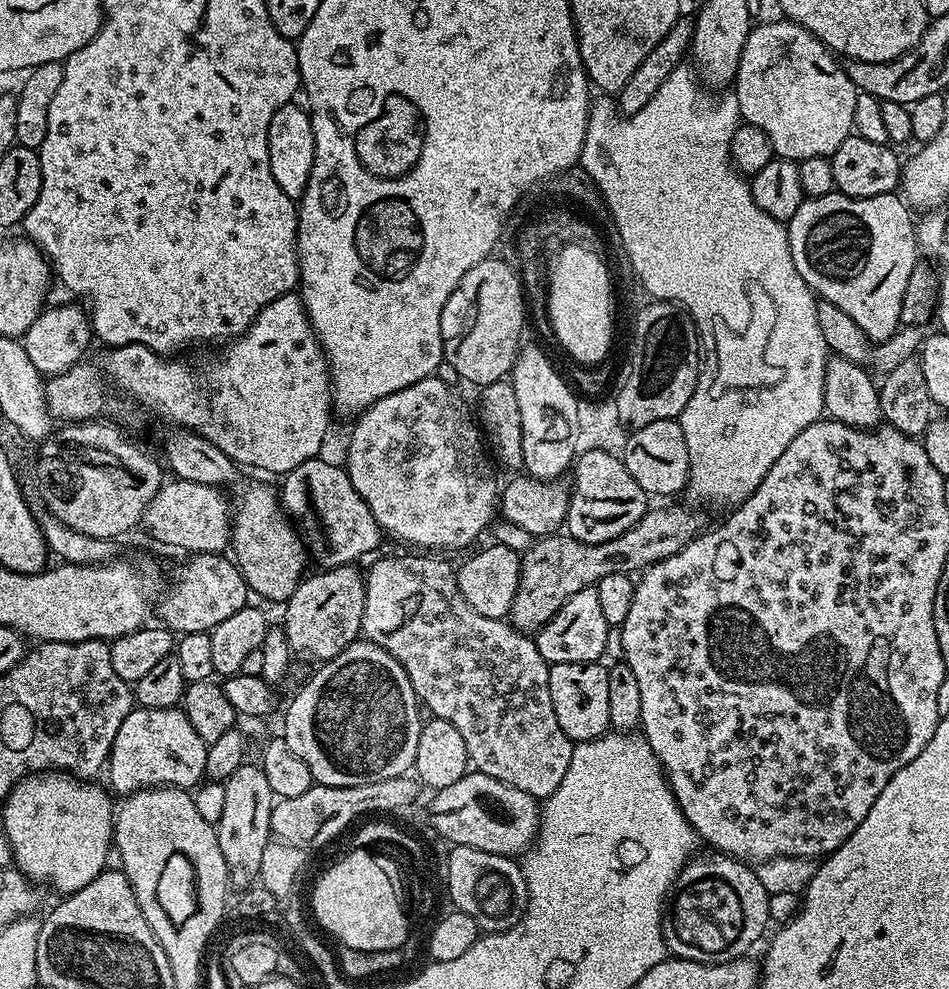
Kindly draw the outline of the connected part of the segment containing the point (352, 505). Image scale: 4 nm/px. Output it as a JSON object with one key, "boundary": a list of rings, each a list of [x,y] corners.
{"boundary":[[[324,459],[302,462],[302,466],[283,477],[284,485],[278,488],[285,513],[298,525],[311,559],[315,563],[317,560],[321,569],[356,564],[359,556],[379,546],[382,537],[382,529],[374,514],[370,514],[370,506],[366,506],[362,494],[354,490],[354,482],[350,482],[347,471]]]}

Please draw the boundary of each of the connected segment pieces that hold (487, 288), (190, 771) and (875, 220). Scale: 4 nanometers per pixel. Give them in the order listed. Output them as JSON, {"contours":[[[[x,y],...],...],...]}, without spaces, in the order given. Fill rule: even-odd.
{"contours":[[[[489,258],[478,262],[478,266],[474,266],[470,270],[466,270],[466,274],[462,278],[462,282],[458,282],[458,286],[454,290],[454,294],[450,294],[450,298],[446,302],[446,306],[442,310],[442,338],[444,339],[444,359],[448,361],[454,370],[457,371],[461,381],[469,380],[470,383],[476,386],[483,386],[490,383],[496,383],[499,380],[505,379],[511,373],[513,364],[516,361],[516,356],[519,355],[522,340],[520,335],[524,332],[524,320],[526,321],[526,305],[524,303],[524,285],[521,284],[517,269],[511,263],[508,263],[499,258]]],[[[133,707],[126,722],[118,726],[112,753],[108,755],[106,776],[112,779],[113,793],[130,796],[139,788],[182,788],[192,790],[205,779],[208,745],[190,726],[190,718],[179,707]]],[[[831,192],[825,196],[809,196],[798,206],[798,210],[794,214],[794,218],[790,218],[786,222],[788,229],[788,241],[790,242],[790,254],[794,258],[794,266],[798,270],[798,274],[802,274],[802,278],[808,283],[809,288],[821,301],[833,303],[839,310],[845,314],[850,314],[850,318],[854,320],[864,331],[869,341],[883,342],[893,336],[901,327],[900,315],[902,314],[902,294],[906,294],[906,282],[910,278],[910,274],[914,270],[914,266],[918,262],[918,249],[916,247],[916,225],[914,216],[910,211],[909,205],[896,192],[887,192],[886,194],[878,194],[874,198],[850,198],[844,196],[840,192]]]]}

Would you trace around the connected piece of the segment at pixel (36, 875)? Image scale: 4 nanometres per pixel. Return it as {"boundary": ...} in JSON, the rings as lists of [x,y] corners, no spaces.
{"boundary":[[[55,770],[33,772],[31,776],[18,781],[11,794],[2,800],[2,826],[10,842],[12,864],[29,880],[41,885],[49,884],[59,894],[77,892],[82,890],[82,886],[94,882],[94,878],[105,871],[107,864],[104,863],[108,860],[108,851],[111,853],[114,848],[114,800],[112,804],[113,797],[105,792],[96,782],[81,780],[78,776]]]}

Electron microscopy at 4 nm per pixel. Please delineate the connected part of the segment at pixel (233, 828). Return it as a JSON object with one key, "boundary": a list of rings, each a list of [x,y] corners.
{"boundary":[[[245,762],[238,766],[238,770],[234,770],[234,774],[230,774],[230,778],[223,781],[223,785],[226,799],[222,818],[214,825],[218,846],[222,846],[222,858],[226,858],[229,881],[233,885],[248,886],[257,879],[259,867],[262,865],[262,854],[270,843],[270,814],[274,797],[270,782],[266,782],[266,774],[256,762]]]}

